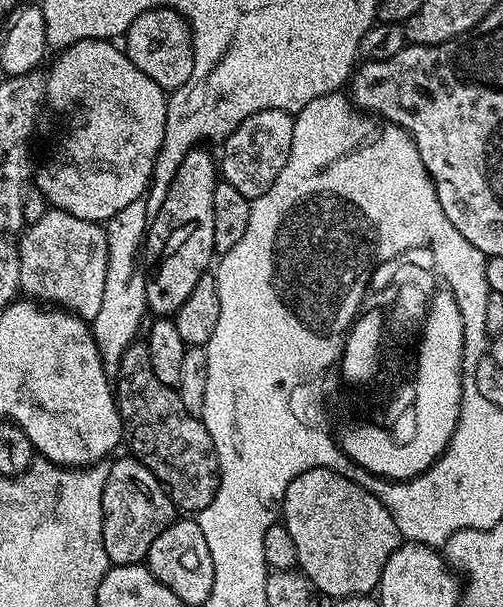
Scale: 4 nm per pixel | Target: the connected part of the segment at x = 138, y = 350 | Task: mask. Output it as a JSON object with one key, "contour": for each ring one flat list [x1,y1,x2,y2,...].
{"contour":[[147,342,131,343,122,353,119,367,114,371,114,394,120,408,120,422,124,424,123,438,130,450,131,458,139,459,158,477,173,505,184,513,199,513,214,501,214,493,220,484,220,466,216,460,216,450,203,418,192,415,182,405,180,392,175,387,162,385,150,369,150,353]]}

